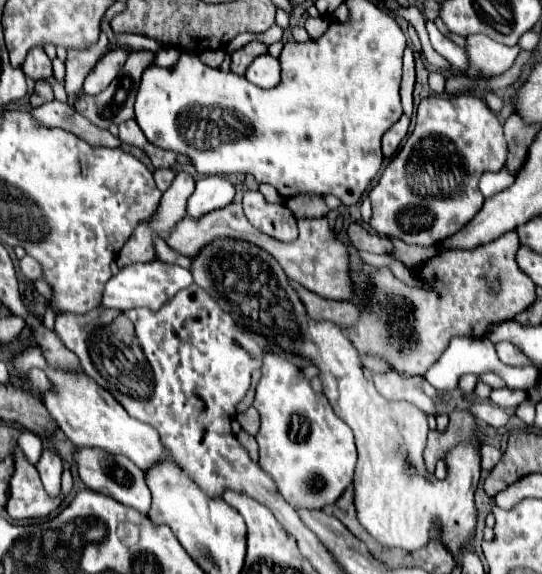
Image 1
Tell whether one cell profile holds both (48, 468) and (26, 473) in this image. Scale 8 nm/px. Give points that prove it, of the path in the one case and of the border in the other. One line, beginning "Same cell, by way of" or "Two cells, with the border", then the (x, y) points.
Two cells, with the border (36, 466), (42, 484), (44, 485), (45, 491), (50, 495), (50, 498), (57, 498), (58, 496), (62, 495)

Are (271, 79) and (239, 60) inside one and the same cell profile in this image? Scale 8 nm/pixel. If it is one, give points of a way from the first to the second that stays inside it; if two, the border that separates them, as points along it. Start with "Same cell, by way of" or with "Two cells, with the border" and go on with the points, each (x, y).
Two cells, with the border (245, 76), (246, 70), (249, 68), (249, 65), (251, 65), (251, 63), (257, 57), (259, 57), (260, 54), (268, 53)

